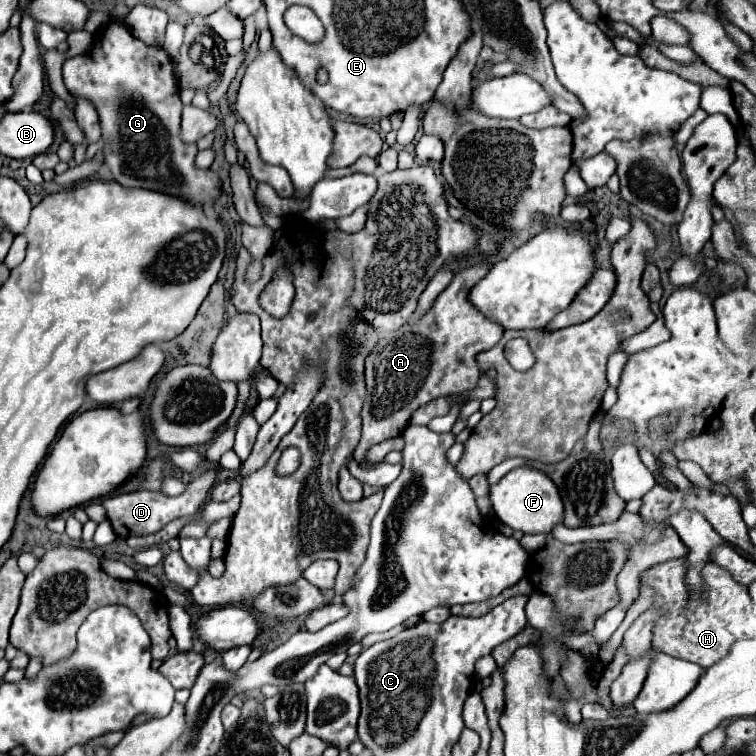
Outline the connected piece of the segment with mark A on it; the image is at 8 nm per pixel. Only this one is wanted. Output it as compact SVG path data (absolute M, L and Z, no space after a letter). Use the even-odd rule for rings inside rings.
M471 270L455 272L451 284L439 294L433 308L423 318L413 324L403 324L397 332L385 334L369 354L365 362L367 396L361 410L363 434L353 454L357 464L367 464L367 450L371 446L399 436L419 406L439 396L469 392L477 386L481 370L475 356L493 348L505 328L485 318L469 302L471 286Z

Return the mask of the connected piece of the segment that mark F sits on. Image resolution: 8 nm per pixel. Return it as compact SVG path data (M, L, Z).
M529 466L513 468L511 472L507 472L497 484L491 486L489 500L497 518L513 530L521 530L523 534L549 534L553 526L563 520L563 502L553 480Z

